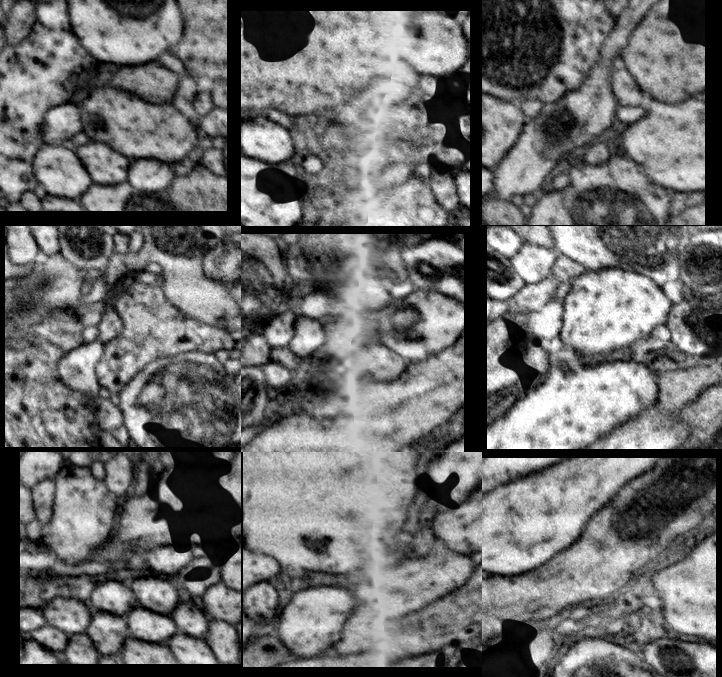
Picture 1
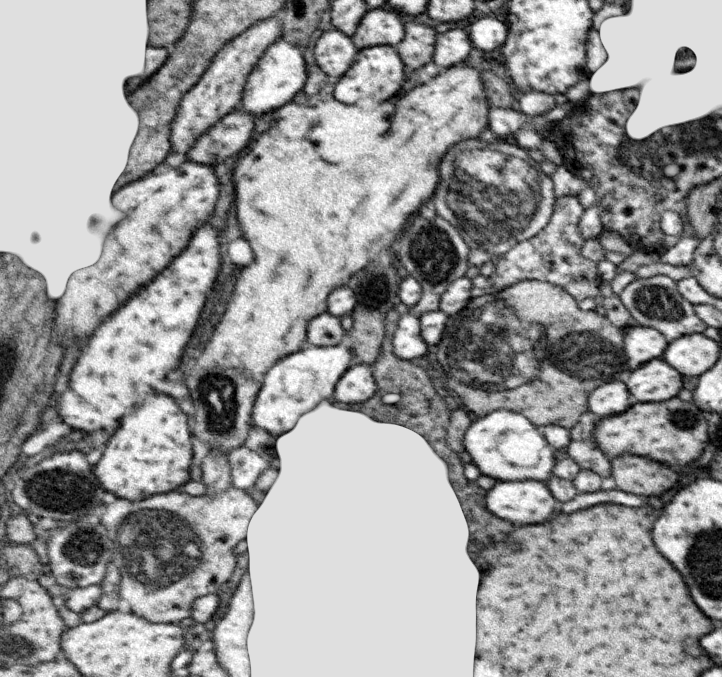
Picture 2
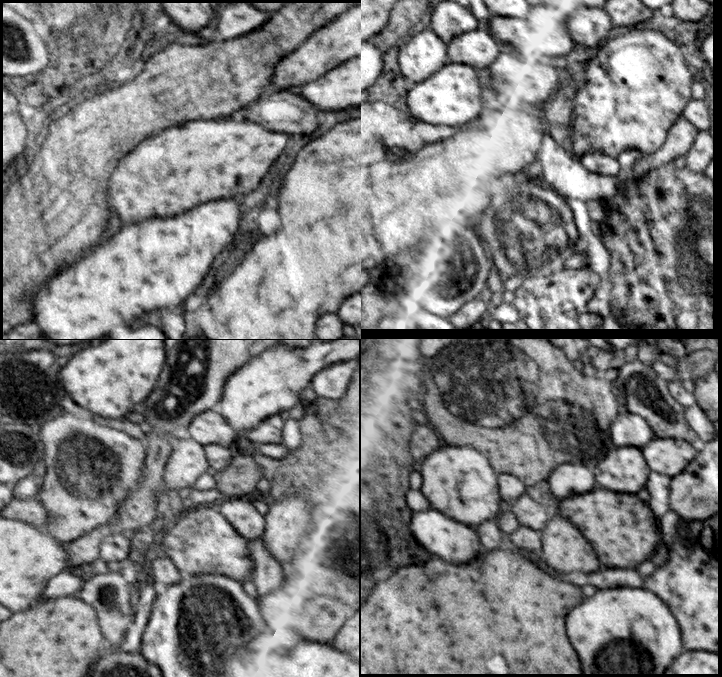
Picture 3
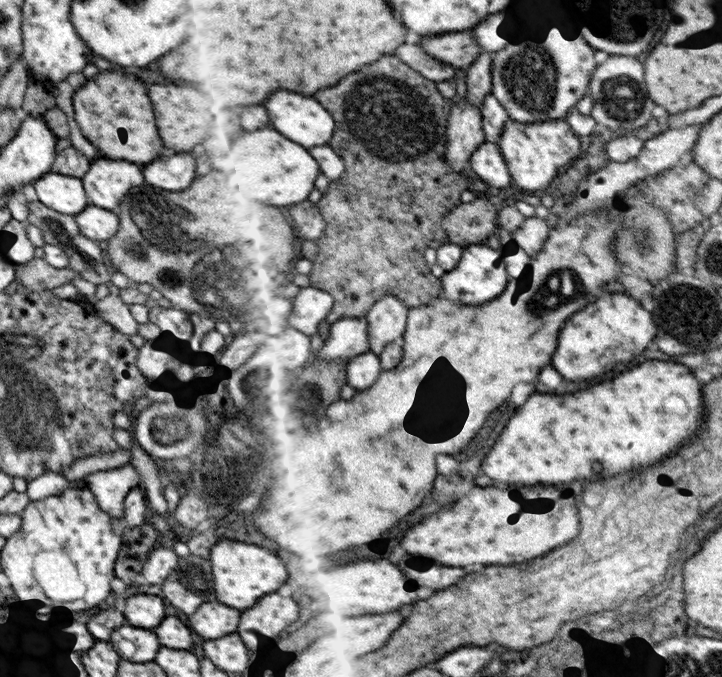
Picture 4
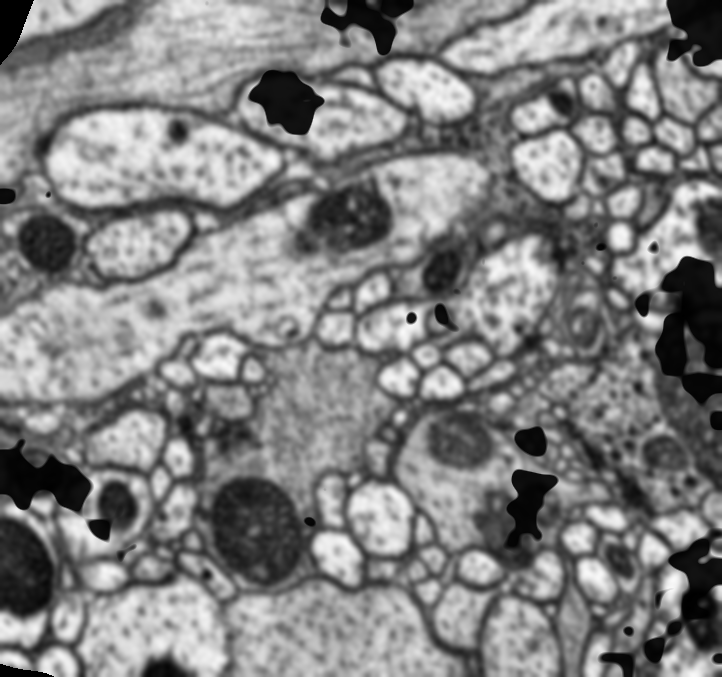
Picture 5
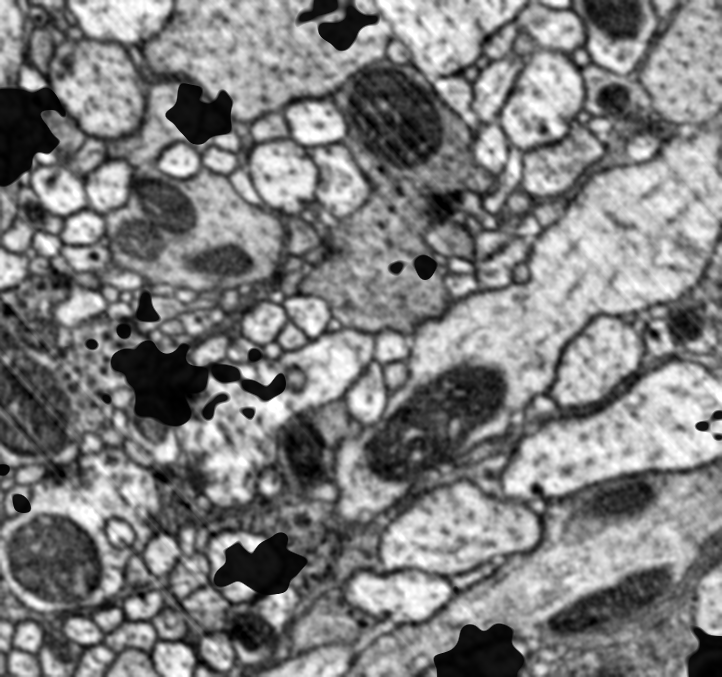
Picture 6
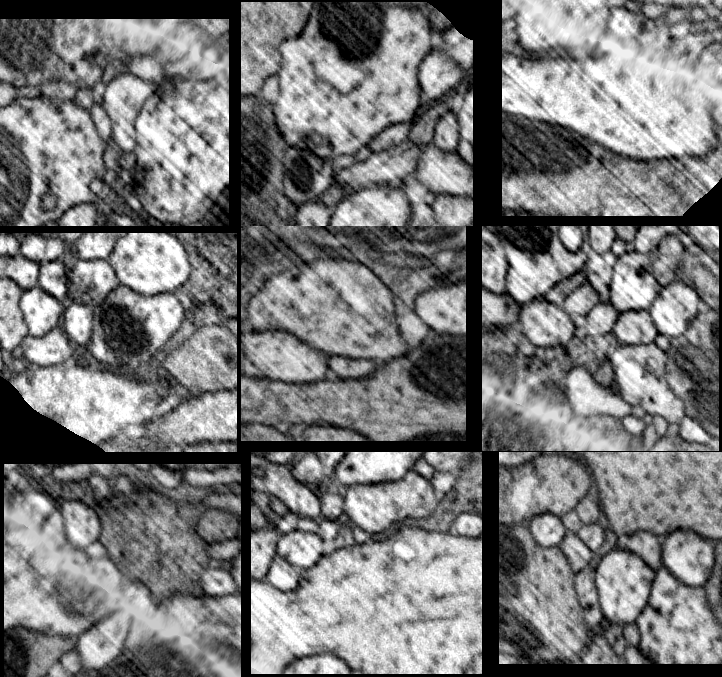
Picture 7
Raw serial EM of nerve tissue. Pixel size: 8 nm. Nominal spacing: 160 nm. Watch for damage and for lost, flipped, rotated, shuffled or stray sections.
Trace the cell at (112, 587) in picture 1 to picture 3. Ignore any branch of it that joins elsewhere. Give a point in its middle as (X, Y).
(591, 24)

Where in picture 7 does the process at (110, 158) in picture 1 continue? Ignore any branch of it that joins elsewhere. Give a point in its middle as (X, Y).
(676, 307)

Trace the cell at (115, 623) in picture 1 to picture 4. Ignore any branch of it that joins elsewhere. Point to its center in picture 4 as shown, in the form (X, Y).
(102, 663)

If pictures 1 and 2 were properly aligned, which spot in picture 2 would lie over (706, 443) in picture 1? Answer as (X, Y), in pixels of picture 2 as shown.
(5, 381)

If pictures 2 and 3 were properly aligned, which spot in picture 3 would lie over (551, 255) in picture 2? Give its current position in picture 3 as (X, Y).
(562, 311)

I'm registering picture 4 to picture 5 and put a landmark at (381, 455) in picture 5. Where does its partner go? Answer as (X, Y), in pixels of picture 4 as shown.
(300, 227)

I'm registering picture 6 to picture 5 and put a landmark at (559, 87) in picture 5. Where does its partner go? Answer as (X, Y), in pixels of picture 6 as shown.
(259, 642)

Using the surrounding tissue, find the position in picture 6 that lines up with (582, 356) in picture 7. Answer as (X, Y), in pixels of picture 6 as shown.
(44, 282)

